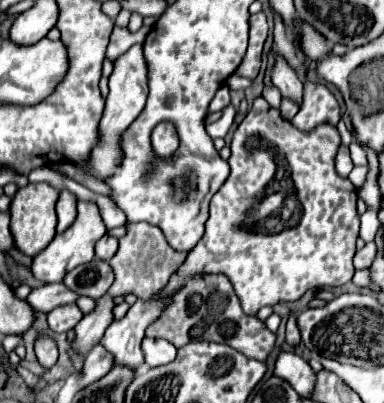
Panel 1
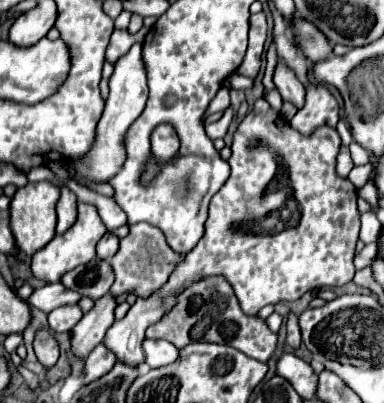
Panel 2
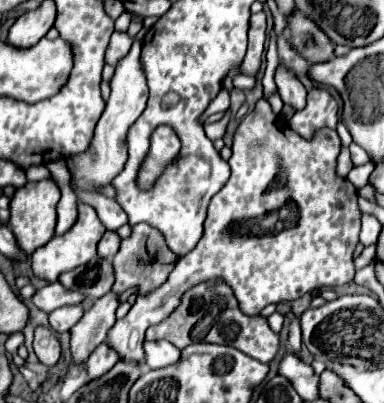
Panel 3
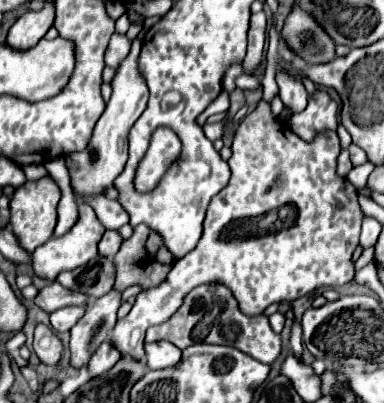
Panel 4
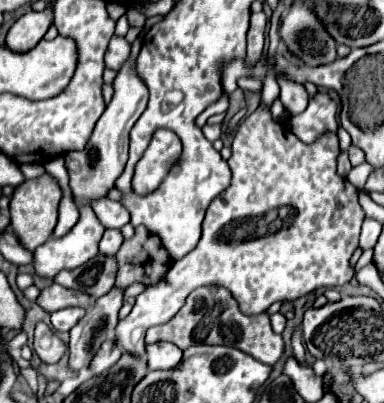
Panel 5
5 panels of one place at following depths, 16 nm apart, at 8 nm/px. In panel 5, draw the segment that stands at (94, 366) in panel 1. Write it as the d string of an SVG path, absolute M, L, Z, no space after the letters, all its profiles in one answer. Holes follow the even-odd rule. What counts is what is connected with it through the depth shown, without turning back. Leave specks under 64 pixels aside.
M106 340L106 342L100 346L100 350L96 352L96 356L92 358L90 370L92 370L94 374L106 372L106 370L112 368L112 364L116 364L116 360L122 356L120 352L122 352L122 350L120 350L116 344L112 344L112 340Z

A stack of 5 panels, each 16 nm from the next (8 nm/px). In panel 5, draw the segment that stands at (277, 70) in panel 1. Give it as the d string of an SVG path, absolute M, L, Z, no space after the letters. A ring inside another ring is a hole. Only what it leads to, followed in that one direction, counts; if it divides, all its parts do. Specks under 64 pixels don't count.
M278 74L276 82L280 86L280 100L282 100L284 108L292 116L304 112L306 106L308 106L308 92L306 92L306 88L302 84L298 84L298 82L292 82L284 74Z

